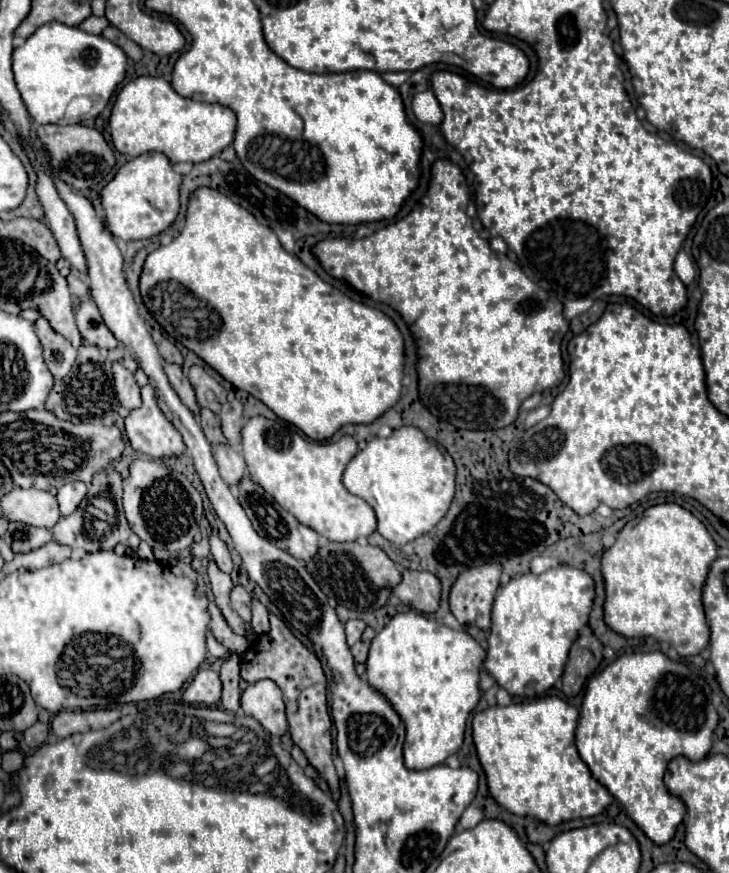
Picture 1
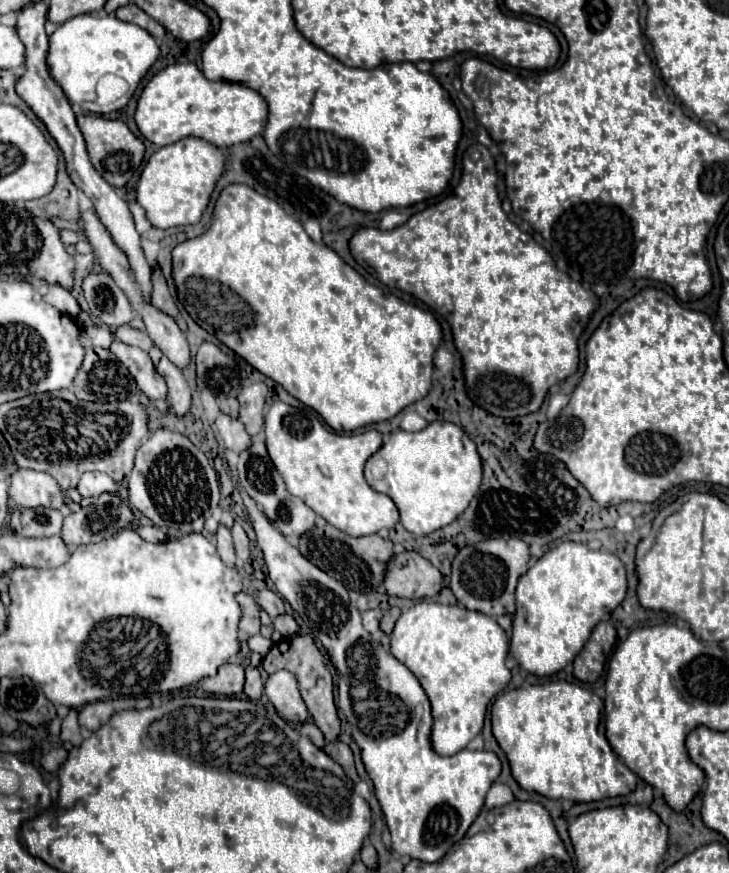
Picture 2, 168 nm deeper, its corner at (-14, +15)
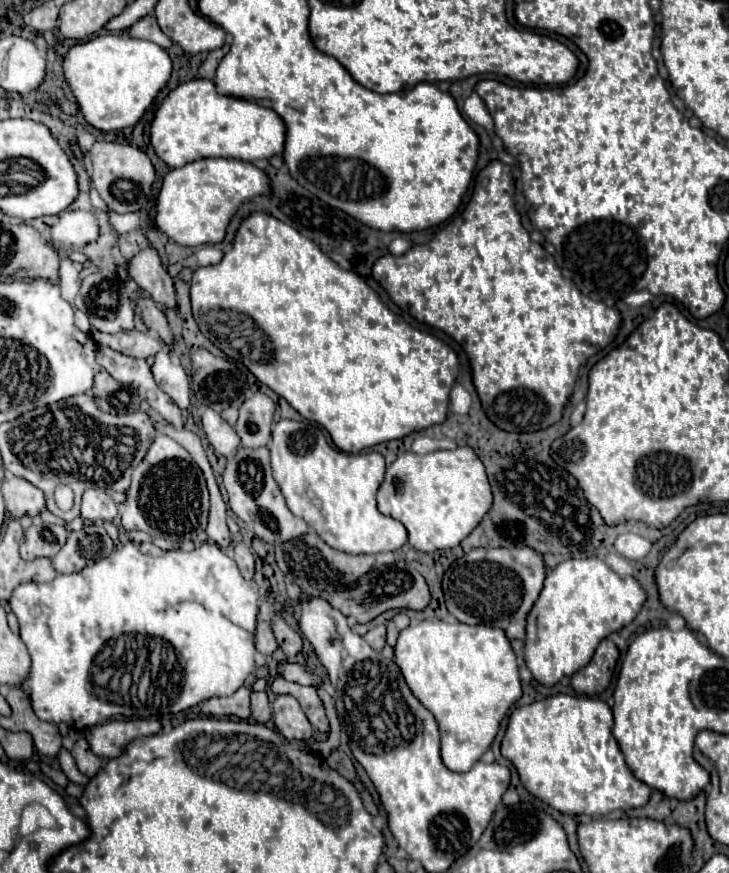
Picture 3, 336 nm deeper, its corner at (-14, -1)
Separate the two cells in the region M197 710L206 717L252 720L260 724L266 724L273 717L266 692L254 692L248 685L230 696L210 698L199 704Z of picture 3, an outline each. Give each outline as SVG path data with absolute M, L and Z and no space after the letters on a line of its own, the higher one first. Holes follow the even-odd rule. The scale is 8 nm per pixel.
M246 685L238 689L230 696L215 697L199 704L197 710L206 717L216 719L235 718L242 721L250 721L251 717L251 692Z
M265 691L251 692L251 717L250 720L266 724L273 717L271 702Z

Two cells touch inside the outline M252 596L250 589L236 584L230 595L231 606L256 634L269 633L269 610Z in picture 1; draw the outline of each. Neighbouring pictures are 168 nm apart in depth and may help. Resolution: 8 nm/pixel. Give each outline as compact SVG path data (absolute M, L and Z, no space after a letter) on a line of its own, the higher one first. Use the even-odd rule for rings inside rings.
M236 584L232 588L230 595L231 606L236 611L236 614L240 615L240 618L244 620L245 623L251 623L252 610L251 610L251 600L253 600L253 595L250 589L247 587Z
M251 600L252 618L249 623L250 629L256 634L265 634L270 632L269 610L257 600Z

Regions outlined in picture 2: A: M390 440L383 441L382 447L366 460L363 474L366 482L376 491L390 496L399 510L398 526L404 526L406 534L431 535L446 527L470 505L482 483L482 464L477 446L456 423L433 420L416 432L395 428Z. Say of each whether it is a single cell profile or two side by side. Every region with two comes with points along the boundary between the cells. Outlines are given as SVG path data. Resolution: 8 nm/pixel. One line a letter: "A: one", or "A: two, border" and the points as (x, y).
A: one

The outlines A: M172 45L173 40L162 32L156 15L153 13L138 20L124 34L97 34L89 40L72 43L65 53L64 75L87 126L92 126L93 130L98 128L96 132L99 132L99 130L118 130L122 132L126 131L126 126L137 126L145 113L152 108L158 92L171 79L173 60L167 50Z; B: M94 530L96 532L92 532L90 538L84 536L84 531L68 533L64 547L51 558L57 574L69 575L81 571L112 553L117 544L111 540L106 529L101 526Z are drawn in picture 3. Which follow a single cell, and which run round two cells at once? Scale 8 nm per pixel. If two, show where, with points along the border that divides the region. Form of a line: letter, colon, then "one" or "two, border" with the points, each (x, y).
A: two, border (125, 33), (133, 37), (153, 41), (166, 50)
B: one

